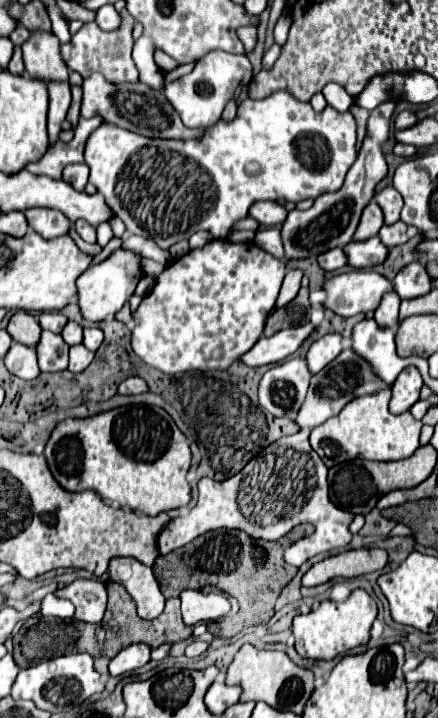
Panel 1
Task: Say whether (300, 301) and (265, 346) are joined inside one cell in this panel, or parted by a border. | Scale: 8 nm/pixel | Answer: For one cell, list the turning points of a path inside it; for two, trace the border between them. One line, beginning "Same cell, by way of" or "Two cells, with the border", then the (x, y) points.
Two cells, with the border (263, 334), (266, 337), (271, 337), (282, 329), (305, 325), (310, 322)

